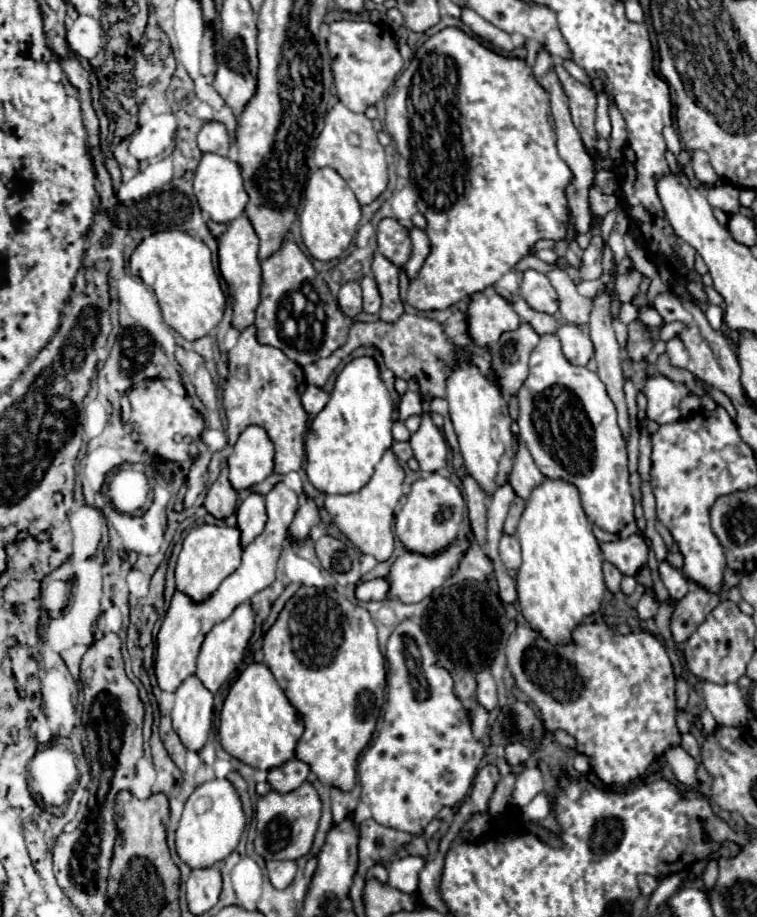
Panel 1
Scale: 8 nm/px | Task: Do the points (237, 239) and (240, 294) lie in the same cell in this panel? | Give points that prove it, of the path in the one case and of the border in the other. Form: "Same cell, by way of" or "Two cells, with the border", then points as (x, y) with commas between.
Same cell, by way of (230, 258)

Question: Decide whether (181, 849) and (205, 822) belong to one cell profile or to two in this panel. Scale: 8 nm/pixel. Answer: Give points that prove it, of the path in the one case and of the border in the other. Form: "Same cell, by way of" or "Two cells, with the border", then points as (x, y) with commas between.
Same cell, by way of (205, 844)

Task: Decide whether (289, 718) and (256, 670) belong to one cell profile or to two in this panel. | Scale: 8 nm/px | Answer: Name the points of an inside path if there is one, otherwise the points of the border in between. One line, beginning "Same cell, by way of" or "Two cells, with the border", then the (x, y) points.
Same cell, by way of (279, 702)

